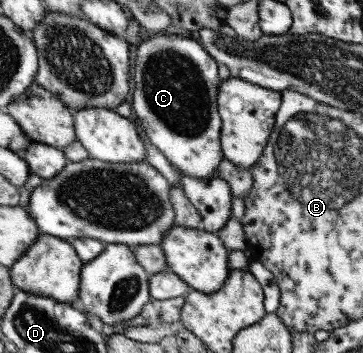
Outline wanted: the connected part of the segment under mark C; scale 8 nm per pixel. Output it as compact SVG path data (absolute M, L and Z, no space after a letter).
M172 31L145 35L134 62L132 112L152 146L177 171L208 180L223 160L219 143L220 117L217 92L220 80L216 62L192 34Z

